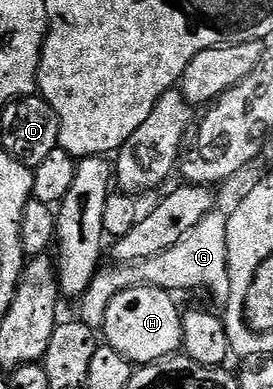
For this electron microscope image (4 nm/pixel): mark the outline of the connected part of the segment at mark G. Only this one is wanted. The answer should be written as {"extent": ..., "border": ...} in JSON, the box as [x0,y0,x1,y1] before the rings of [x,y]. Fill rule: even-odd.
{"extent":[78,209,230,329],"border":[[[213,209],[182,237],[182,241],[178,241],[178,245],[170,245],[170,249],[137,263],[105,266],[97,271],[94,281],[90,281],[86,293],[78,300],[79,322],[93,329],[103,328],[109,301],[118,297],[118,293],[135,287],[157,287],[169,293],[192,291],[195,287],[201,287],[202,290],[209,291],[220,305],[227,304],[230,297],[230,273],[226,257],[227,224],[228,215],[220,212],[220,209]]]}

